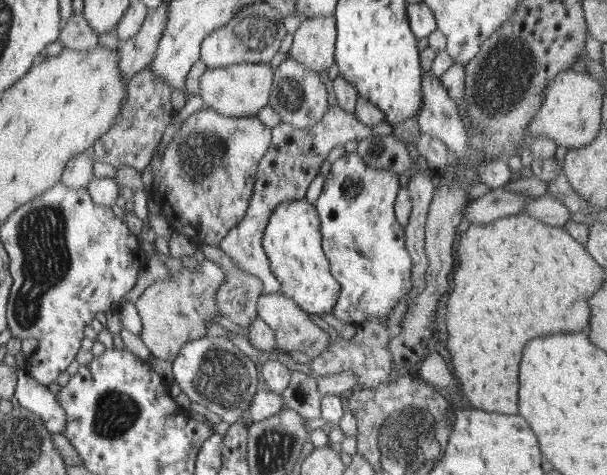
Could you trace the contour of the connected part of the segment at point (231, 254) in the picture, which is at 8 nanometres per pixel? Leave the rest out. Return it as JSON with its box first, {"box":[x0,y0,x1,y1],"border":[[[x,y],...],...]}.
{"box":[217,104,371,294],"border":[[[337,104],[333,107],[328,106],[324,115],[314,122],[313,126],[294,129],[287,123],[279,122],[270,129],[269,146],[258,162],[254,187],[245,214],[217,244],[217,247],[236,264],[239,271],[261,281],[262,294],[274,293],[280,288],[280,284],[271,275],[269,261],[261,244],[268,215],[280,202],[304,198],[309,182],[319,174],[319,166],[331,148],[337,145],[343,146],[350,140],[363,140],[365,136],[369,137],[371,129],[363,126],[354,113],[345,112]]]}

